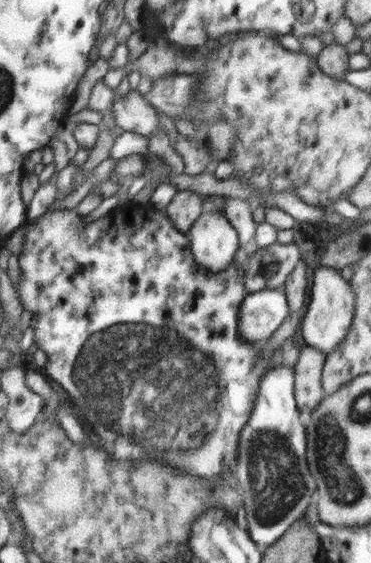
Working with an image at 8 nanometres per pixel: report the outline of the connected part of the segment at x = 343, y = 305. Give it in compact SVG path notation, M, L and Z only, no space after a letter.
M318 265L312 279L306 312L300 319L300 335L305 345L320 350L324 357L328 356L328 353L336 348L336 344L340 344L342 338L346 336L352 322L352 312L354 312L354 294L350 292L348 282L340 276L338 268Z

